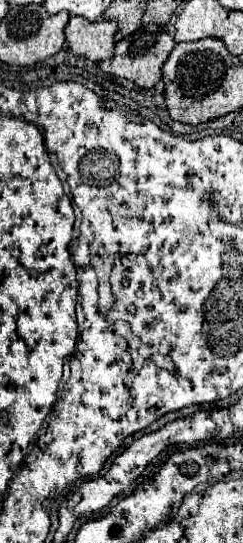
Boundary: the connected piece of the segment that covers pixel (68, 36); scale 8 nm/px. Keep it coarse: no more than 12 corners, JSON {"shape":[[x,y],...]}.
{"shape":[[71,16],[65,40],[93,62],[113,58],[117,22]]}

